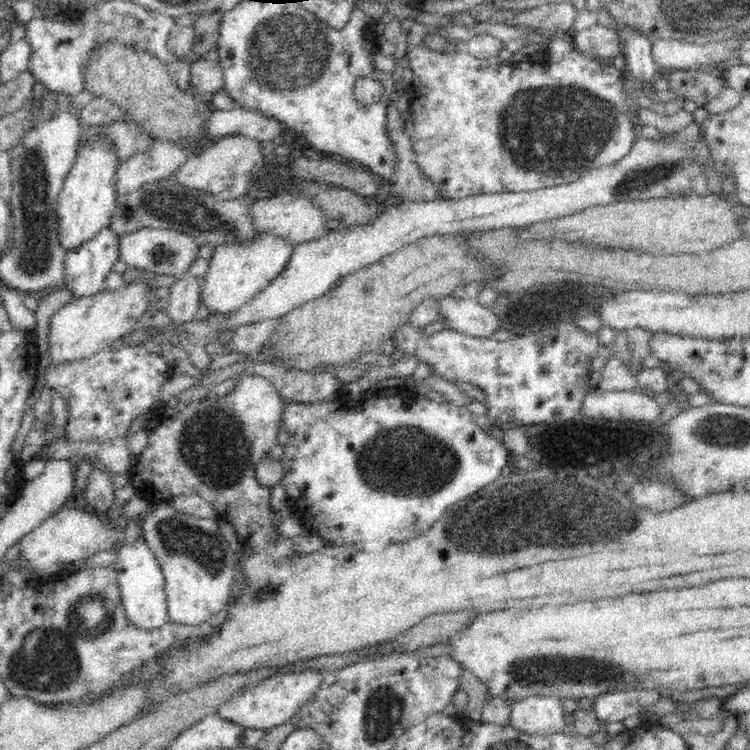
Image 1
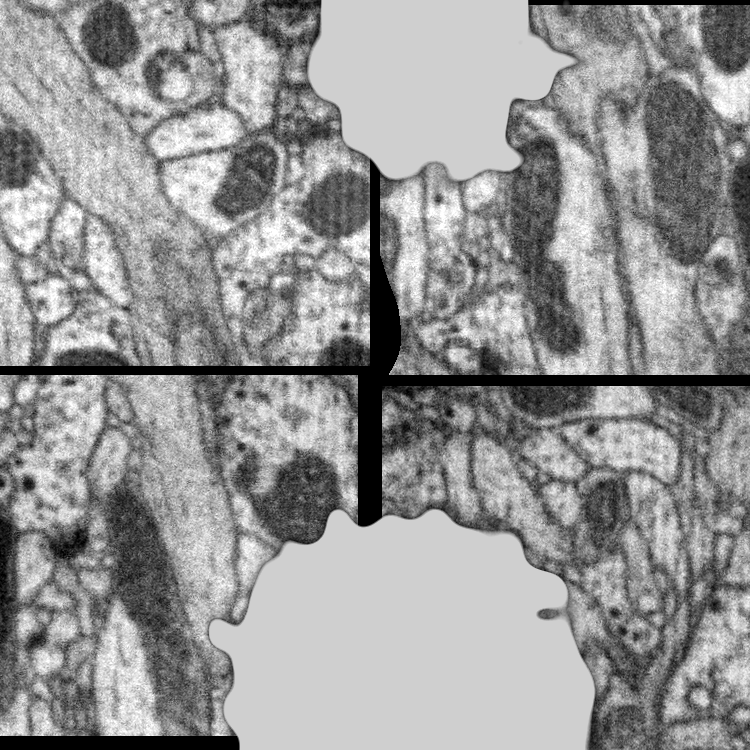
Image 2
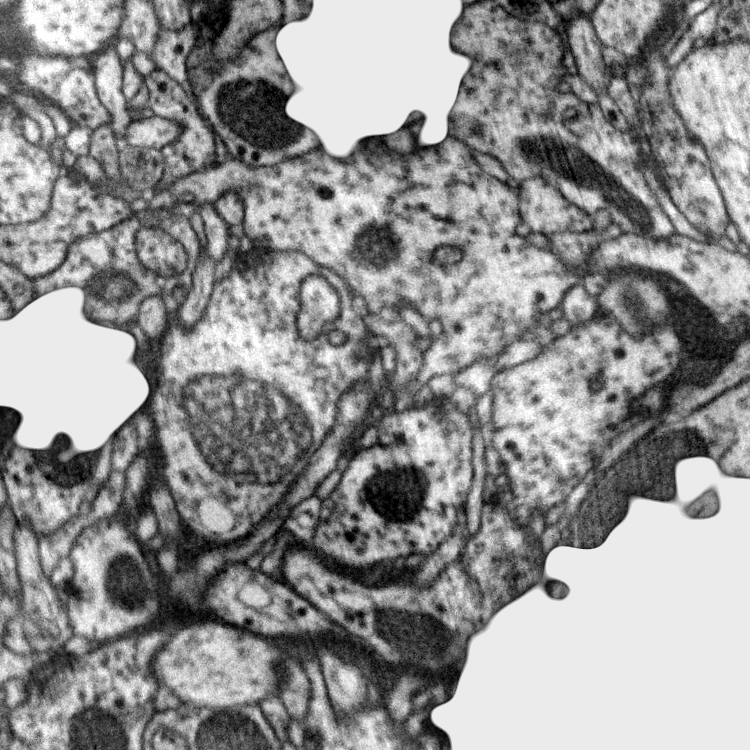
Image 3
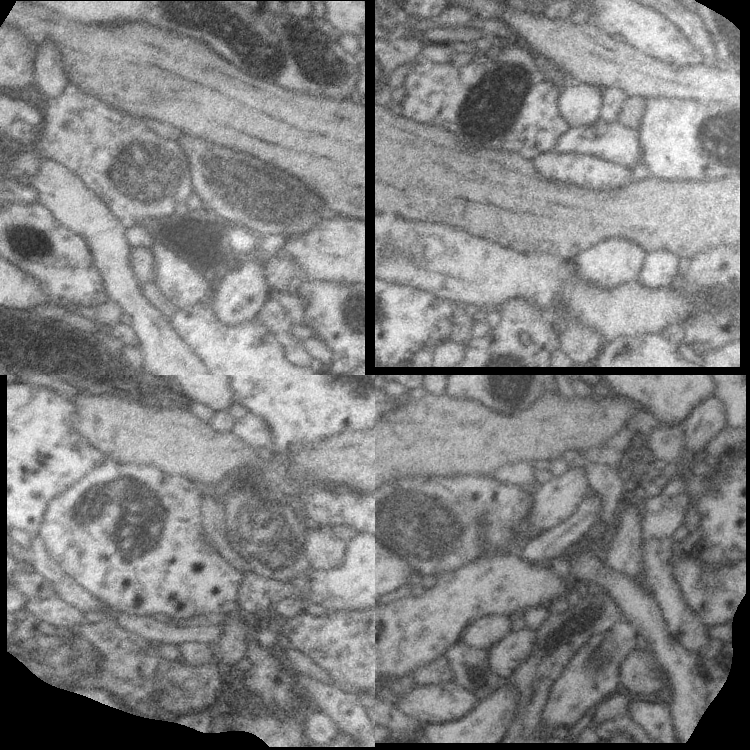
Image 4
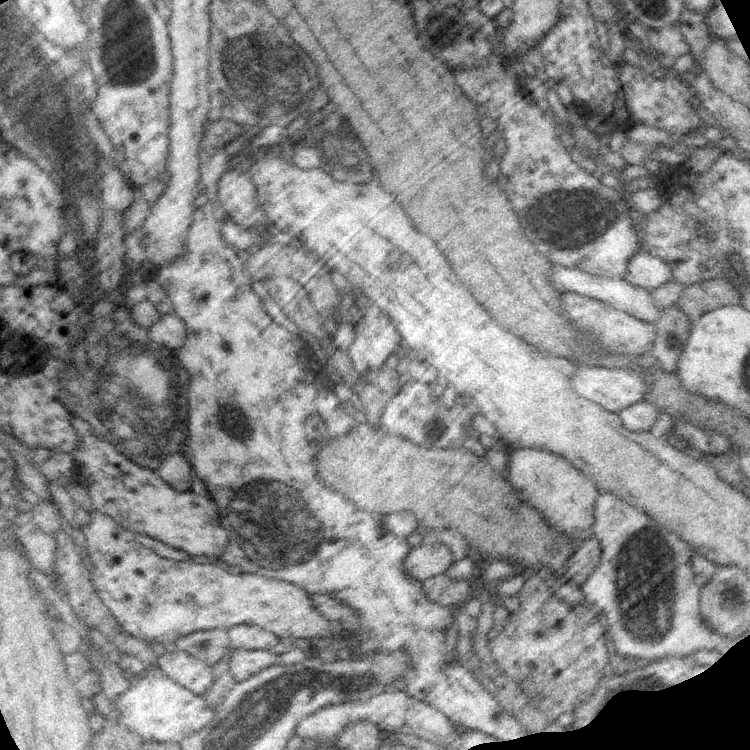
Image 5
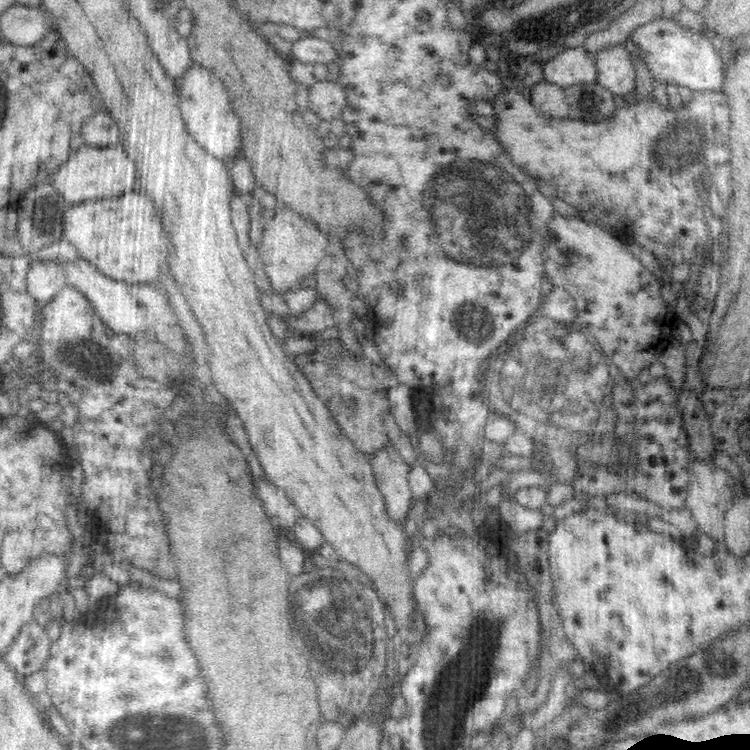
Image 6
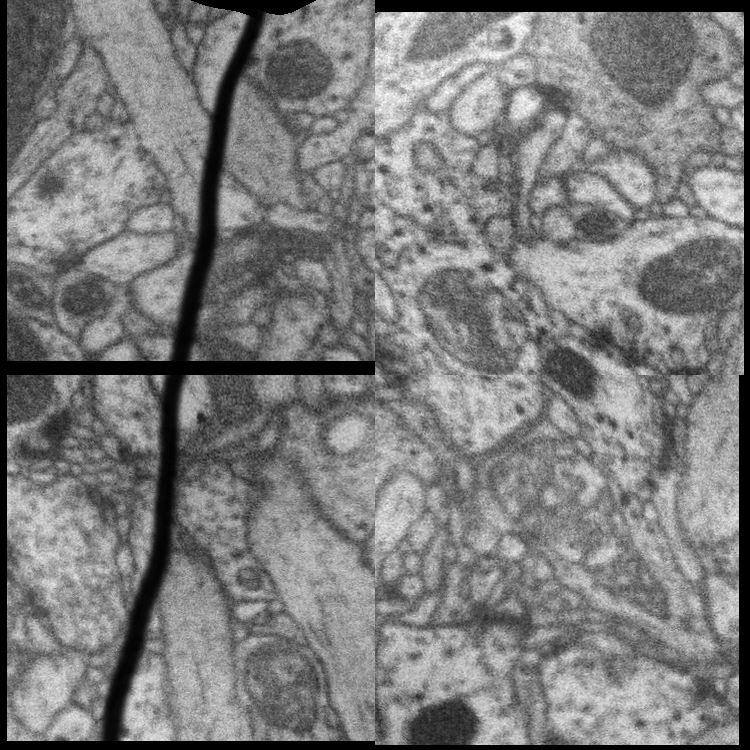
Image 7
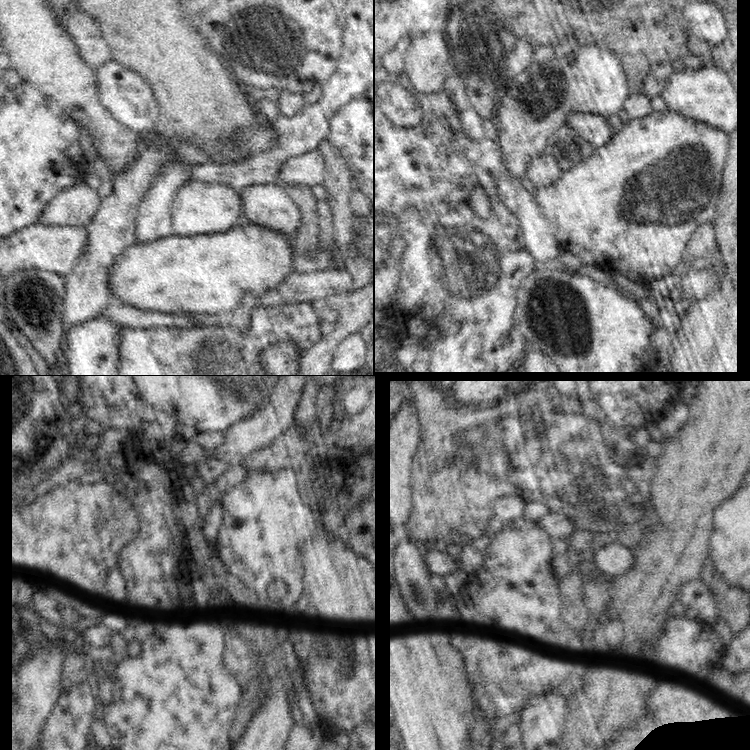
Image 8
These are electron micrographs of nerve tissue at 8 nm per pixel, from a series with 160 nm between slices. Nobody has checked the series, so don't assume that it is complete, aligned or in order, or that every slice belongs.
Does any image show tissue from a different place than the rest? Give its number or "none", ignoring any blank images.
3

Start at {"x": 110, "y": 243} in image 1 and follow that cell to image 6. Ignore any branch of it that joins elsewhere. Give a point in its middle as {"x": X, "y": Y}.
{"x": 574, "y": 67}

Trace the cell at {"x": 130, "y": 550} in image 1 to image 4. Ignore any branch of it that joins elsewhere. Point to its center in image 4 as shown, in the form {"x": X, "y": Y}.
{"x": 658, "y": 270}

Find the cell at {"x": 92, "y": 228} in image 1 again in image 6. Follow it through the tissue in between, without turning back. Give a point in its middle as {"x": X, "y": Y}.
{"x": 672, "y": 54}

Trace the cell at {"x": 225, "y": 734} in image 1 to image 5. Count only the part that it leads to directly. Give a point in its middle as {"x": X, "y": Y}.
{"x": 631, "y": 298}

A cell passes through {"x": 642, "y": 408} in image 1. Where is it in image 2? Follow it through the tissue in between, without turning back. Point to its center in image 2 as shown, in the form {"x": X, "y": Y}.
{"x": 36, "y": 558}

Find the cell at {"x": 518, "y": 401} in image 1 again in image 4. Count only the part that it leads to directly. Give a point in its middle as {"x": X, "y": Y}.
{"x": 302, "y": 400}

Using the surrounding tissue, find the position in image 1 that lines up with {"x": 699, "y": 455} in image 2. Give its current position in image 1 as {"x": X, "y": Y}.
{"x": 107, "y": 101}

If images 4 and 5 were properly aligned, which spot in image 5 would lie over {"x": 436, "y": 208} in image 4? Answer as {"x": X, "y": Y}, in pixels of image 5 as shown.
{"x": 458, "y": 259}

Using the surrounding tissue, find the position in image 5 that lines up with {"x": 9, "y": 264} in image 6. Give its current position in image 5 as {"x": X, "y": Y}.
{"x": 680, "y": 281}

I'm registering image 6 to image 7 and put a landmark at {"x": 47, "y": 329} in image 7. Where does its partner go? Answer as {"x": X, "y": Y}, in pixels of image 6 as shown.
{"x": 9, "y": 270}

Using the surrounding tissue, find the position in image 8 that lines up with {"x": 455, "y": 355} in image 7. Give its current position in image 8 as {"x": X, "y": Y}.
{"x": 439, "y": 297}

